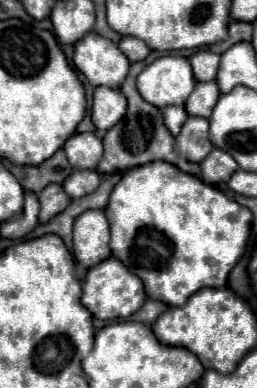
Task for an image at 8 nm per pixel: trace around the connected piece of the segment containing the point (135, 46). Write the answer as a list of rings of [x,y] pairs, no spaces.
[[[133,36],[123,38],[119,42],[119,48],[121,48],[121,52],[125,52],[129,62],[139,62],[139,60],[147,58],[147,54],[149,54],[149,48],[145,46],[145,42],[139,38],[133,38]]]

